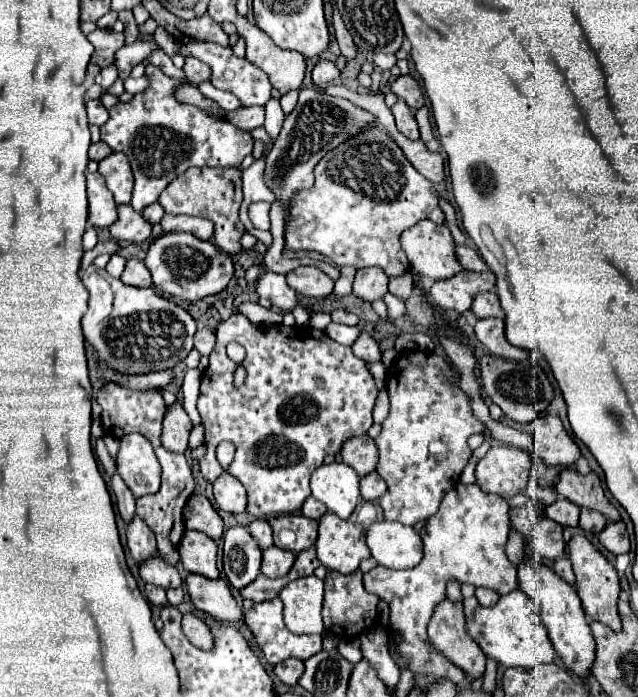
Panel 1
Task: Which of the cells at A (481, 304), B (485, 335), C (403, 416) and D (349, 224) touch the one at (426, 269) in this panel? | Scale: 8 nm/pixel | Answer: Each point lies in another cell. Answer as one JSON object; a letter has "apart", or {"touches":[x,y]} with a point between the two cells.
{"A":"apart","B":"apart","C":"apart","D":{"touches":[411,227]}}

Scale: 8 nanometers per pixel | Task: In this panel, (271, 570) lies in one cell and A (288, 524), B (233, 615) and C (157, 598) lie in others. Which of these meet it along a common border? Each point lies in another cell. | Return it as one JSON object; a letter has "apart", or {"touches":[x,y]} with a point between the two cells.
{"A":{"touches":[285,549]},"B":"apart","C":"apart"}

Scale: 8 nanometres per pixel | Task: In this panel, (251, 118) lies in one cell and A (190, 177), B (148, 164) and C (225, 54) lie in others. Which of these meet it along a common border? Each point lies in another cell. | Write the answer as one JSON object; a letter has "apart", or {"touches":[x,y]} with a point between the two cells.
{"A":"apart","B":{"touches":[235,125]},"C":{"touches":[253,105]}}

